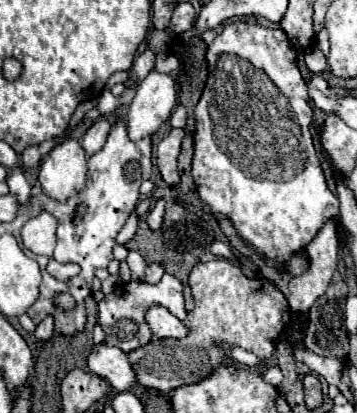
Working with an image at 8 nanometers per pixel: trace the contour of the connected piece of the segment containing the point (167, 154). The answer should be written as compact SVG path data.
M171 129L171 133L157 145L157 167L159 167L163 181L169 187L175 187L179 183L177 155L179 155L183 137L185 137L183 129Z

